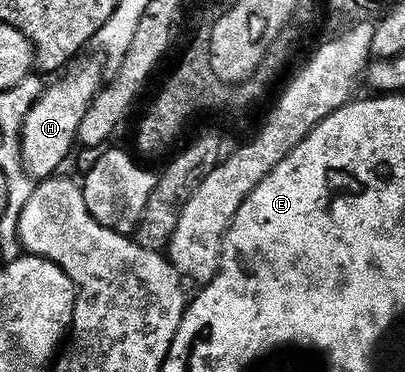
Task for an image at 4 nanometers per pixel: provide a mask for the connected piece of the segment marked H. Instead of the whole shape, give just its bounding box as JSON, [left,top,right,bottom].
[21,60,103,181]

